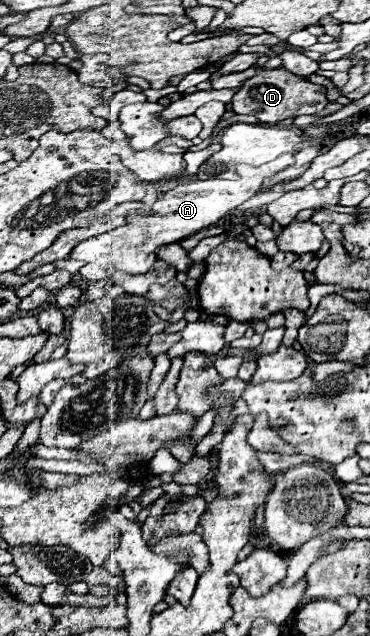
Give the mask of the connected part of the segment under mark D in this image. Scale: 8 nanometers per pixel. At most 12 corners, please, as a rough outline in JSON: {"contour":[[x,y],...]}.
{"contour":[[285,67],[259,69],[233,113],[263,125],[323,111],[319,85]]}

